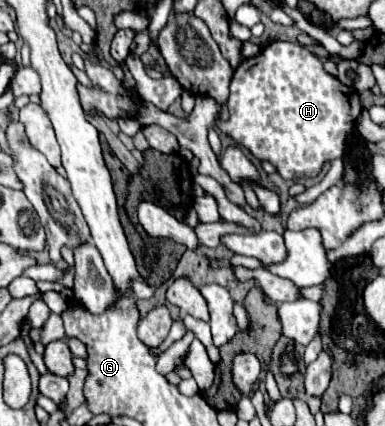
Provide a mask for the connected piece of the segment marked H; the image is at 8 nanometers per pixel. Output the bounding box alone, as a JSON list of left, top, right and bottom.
[224,40,362,180]

